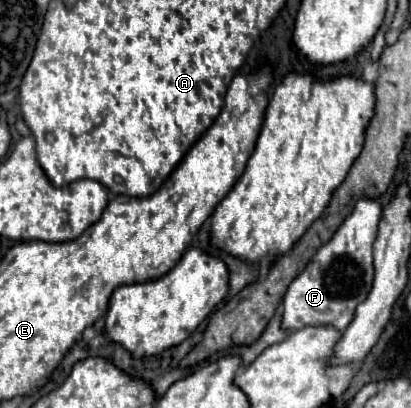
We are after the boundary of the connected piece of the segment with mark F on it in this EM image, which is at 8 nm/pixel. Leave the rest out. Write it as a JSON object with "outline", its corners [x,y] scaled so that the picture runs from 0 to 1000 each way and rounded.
{"outline":[[[908,488],[869,493],[859,522],[835,542],[820,571],[791,596],[742,664],[703,699],[689,733],[684,801],[698,811],[737,806],[747,797],[805,797],[835,811],[859,782],[864,752],[888,738],[898,699],[908,694],[908,591],[927,537],[927,502]]]}

